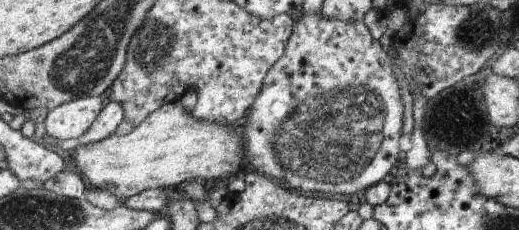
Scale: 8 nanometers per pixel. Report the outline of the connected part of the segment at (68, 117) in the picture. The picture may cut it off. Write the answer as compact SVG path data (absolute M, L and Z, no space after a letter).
M103 97L74 98L63 103L48 113L46 131L57 139L80 139L101 116L105 104Z

